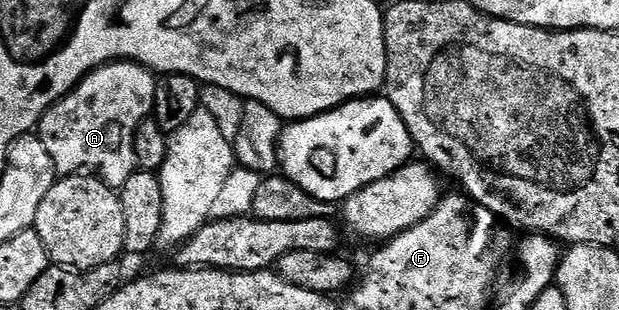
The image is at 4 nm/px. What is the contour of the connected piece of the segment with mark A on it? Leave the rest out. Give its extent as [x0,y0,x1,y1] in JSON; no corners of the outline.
[37,62,157,189]

